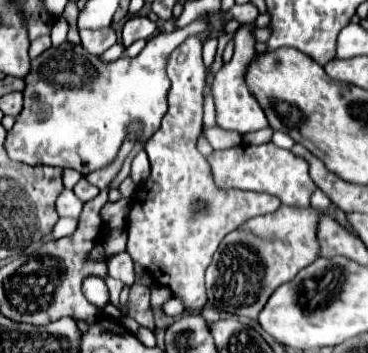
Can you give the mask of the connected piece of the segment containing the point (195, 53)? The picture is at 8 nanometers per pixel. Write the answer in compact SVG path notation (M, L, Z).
M188 36L172 52L168 60L168 76L172 80L168 112L162 118L158 132L146 142L152 174L132 196L126 226L126 252L134 262L140 262L158 284L168 286L176 298L182 298L186 310L202 310L206 304L204 274L222 238L246 220L274 212L280 206L280 200L260 192L218 190L212 180L210 164L196 150L196 140L202 132L204 102L204 62L198 36Z

